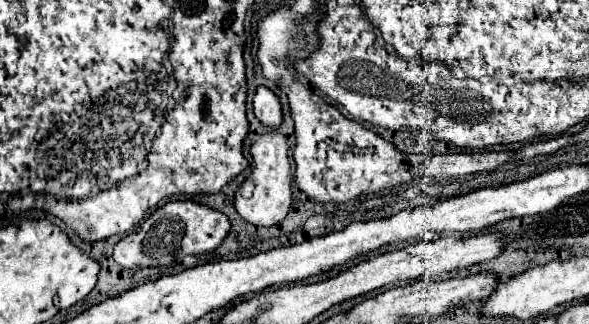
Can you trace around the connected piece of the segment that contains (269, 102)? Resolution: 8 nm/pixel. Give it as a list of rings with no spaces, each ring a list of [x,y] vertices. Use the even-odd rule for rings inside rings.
[[[257,86],[255,98],[253,98],[253,108],[255,116],[269,128],[277,128],[281,124],[281,104],[279,98],[267,88],[267,86]]]

